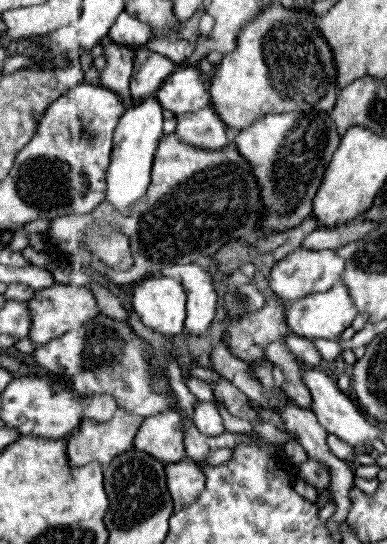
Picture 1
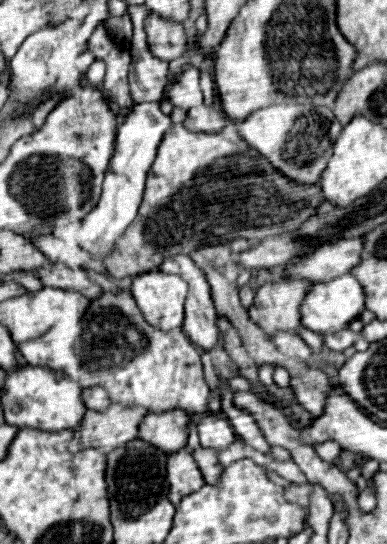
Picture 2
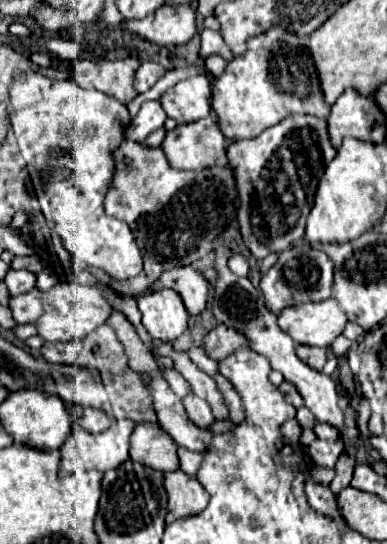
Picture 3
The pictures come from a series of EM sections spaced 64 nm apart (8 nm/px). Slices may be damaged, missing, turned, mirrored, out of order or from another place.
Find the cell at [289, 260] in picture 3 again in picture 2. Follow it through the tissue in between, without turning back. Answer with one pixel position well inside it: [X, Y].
[327, 262]

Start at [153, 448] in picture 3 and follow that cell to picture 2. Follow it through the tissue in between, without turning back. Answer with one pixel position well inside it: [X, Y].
[168, 430]

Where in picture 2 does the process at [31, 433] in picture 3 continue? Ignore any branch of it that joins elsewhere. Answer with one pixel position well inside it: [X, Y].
[33, 398]

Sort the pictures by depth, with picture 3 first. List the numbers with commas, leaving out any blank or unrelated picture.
3, 1, 2

